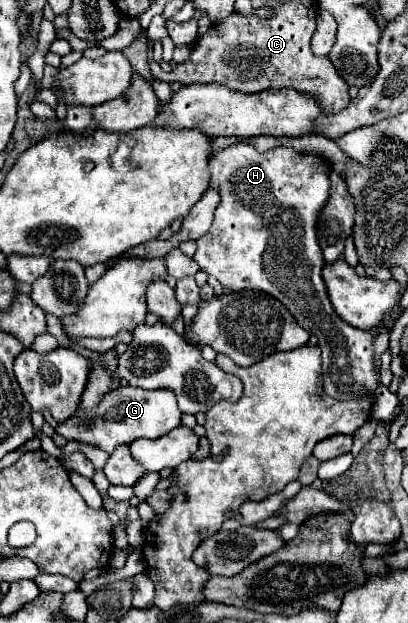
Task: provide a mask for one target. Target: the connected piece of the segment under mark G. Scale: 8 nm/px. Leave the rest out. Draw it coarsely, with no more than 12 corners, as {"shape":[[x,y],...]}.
{"shape":[[120,386],[78,430],[54,430],[110,454],[178,428],[172,390]]}

